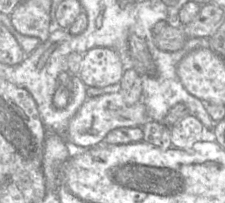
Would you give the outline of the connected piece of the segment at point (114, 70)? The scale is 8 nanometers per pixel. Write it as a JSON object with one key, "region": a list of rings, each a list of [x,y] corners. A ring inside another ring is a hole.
{"region":[[[94,47],[83,54],[79,77],[87,87],[104,88],[118,85],[125,64],[113,49]]]}

